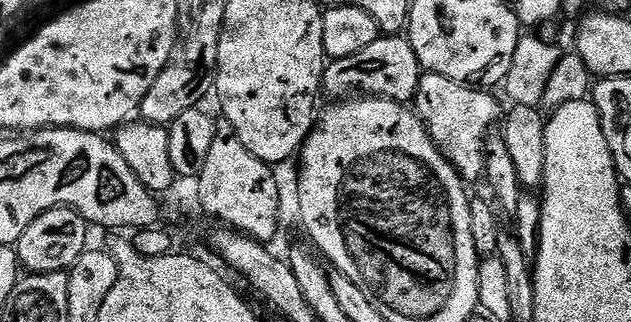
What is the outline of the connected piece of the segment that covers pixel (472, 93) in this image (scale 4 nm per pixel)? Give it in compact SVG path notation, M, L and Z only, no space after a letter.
M429 73L423 74L418 86L418 118L426 126L426 131L443 157L466 181L483 178L486 169L486 140L500 123L498 103L490 95L493 94L489 90L479 89L468 83L448 81L448 77Z

